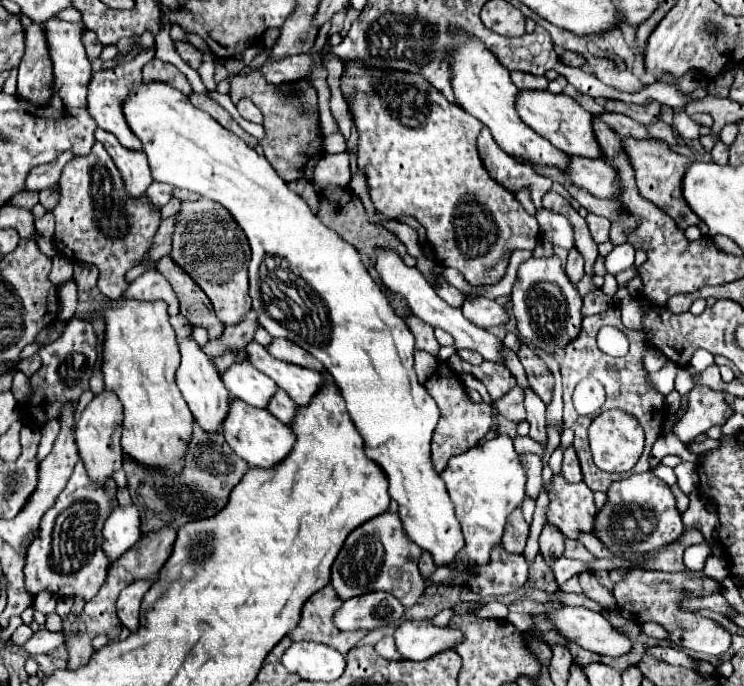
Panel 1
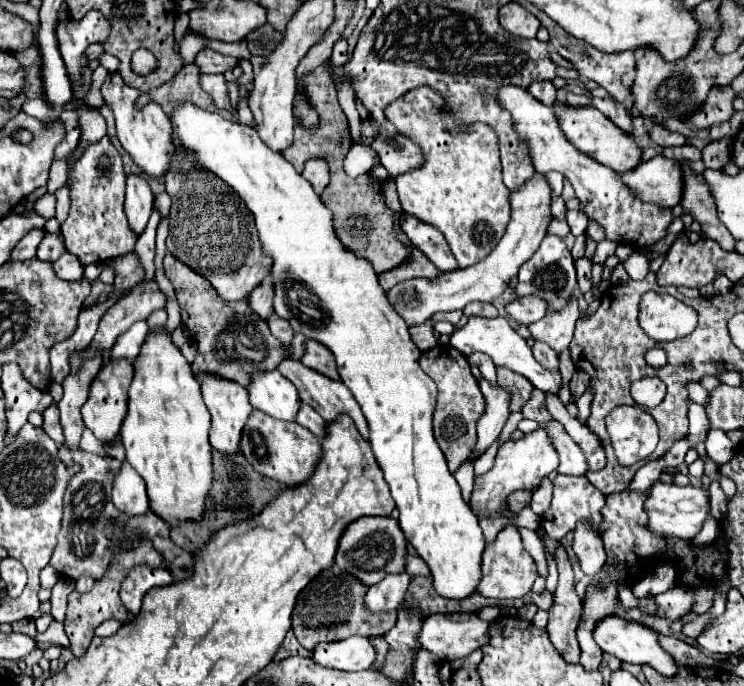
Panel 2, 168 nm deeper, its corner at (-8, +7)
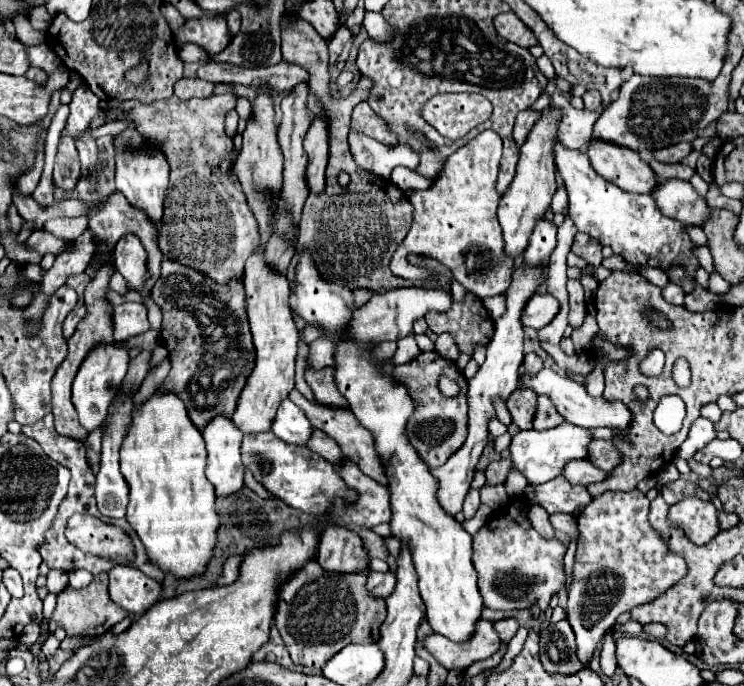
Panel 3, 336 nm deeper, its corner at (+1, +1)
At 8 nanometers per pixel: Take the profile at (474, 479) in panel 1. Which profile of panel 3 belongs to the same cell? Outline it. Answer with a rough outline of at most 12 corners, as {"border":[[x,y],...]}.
{"border":[[574,424],[522,430],[512,464],[530,484],[588,458],[590,430]]}

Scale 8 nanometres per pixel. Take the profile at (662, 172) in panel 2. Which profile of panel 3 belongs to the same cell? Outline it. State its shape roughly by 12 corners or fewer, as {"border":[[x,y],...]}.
{"border":[[660,182],[652,198],[664,216],[704,226],[708,202],[690,182]]}

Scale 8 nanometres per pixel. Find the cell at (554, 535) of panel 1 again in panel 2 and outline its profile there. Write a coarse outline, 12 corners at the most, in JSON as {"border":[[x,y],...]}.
{"border":[[557,542],[559,584],[547,632],[565,662],[579,662],[577,626],[575,594],[565,546]]}

